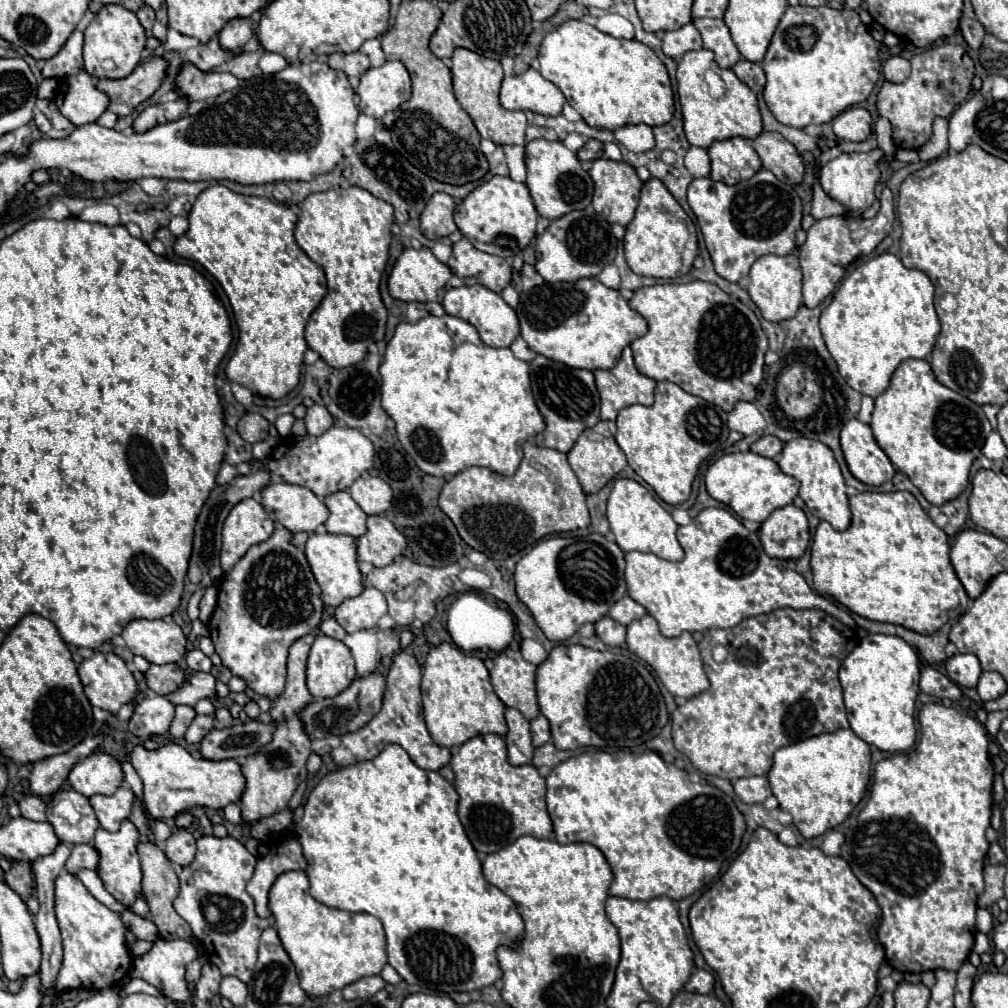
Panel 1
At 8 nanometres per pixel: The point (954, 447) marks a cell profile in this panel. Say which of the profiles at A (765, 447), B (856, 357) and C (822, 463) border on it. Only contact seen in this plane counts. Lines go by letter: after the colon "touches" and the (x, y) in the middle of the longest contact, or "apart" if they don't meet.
A: apart
B: touches (895, 369)
C: apart

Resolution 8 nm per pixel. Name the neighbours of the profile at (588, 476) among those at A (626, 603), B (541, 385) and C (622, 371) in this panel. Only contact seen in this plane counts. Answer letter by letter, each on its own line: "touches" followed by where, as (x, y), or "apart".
A: apart
B: touches (580, 434)
C: touches (607, 420)

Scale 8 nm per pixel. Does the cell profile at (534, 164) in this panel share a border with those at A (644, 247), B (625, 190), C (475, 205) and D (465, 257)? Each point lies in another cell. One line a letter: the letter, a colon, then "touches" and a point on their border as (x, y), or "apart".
A: apart
B: touches (593, 185)
C: touches (531, 198)
D: apart

